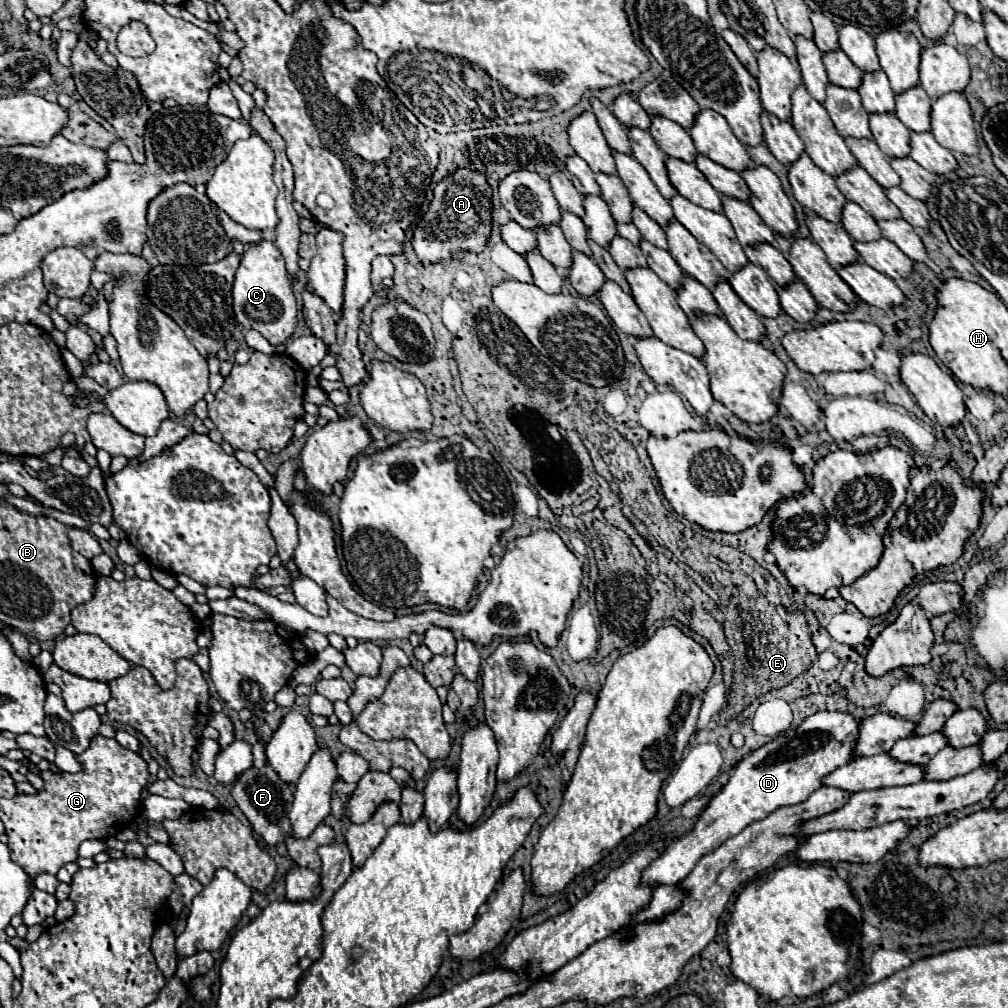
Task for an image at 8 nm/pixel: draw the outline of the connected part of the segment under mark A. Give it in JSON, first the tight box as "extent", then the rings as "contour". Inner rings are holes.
{"extent":[410,167,492,261],"contour":[[[458,167],[434,187],[434,199],[430,201],[428,211],[416,223],[410,243],[418,259],[442,261],[466,251],[474,253],[484,251],[490,231],[492,231],[492,187],[486,181],[486,173]]]}

